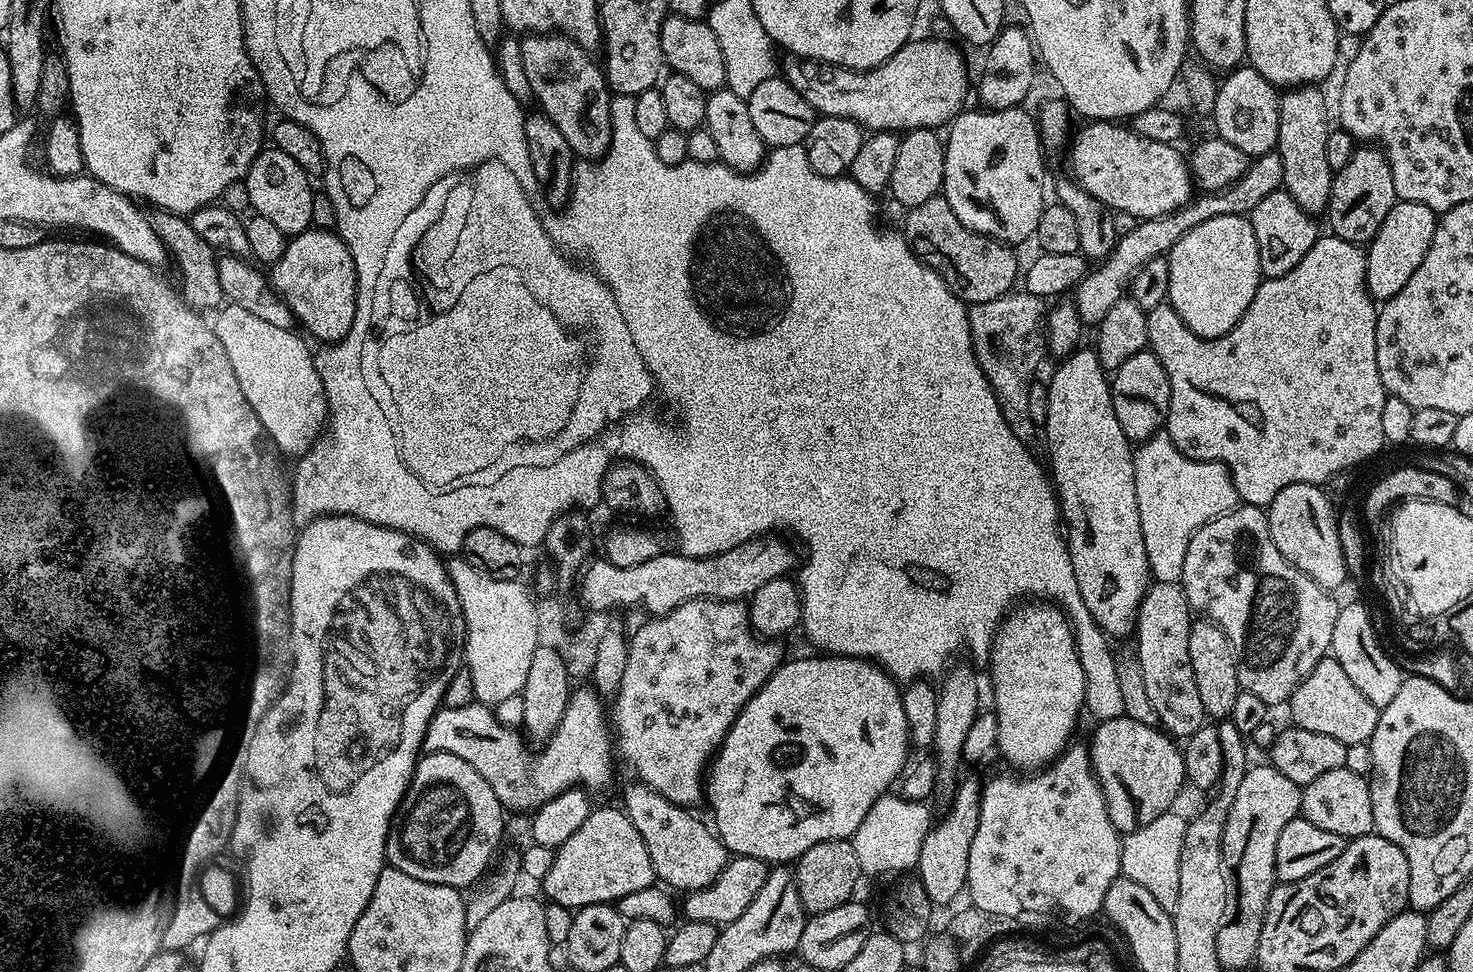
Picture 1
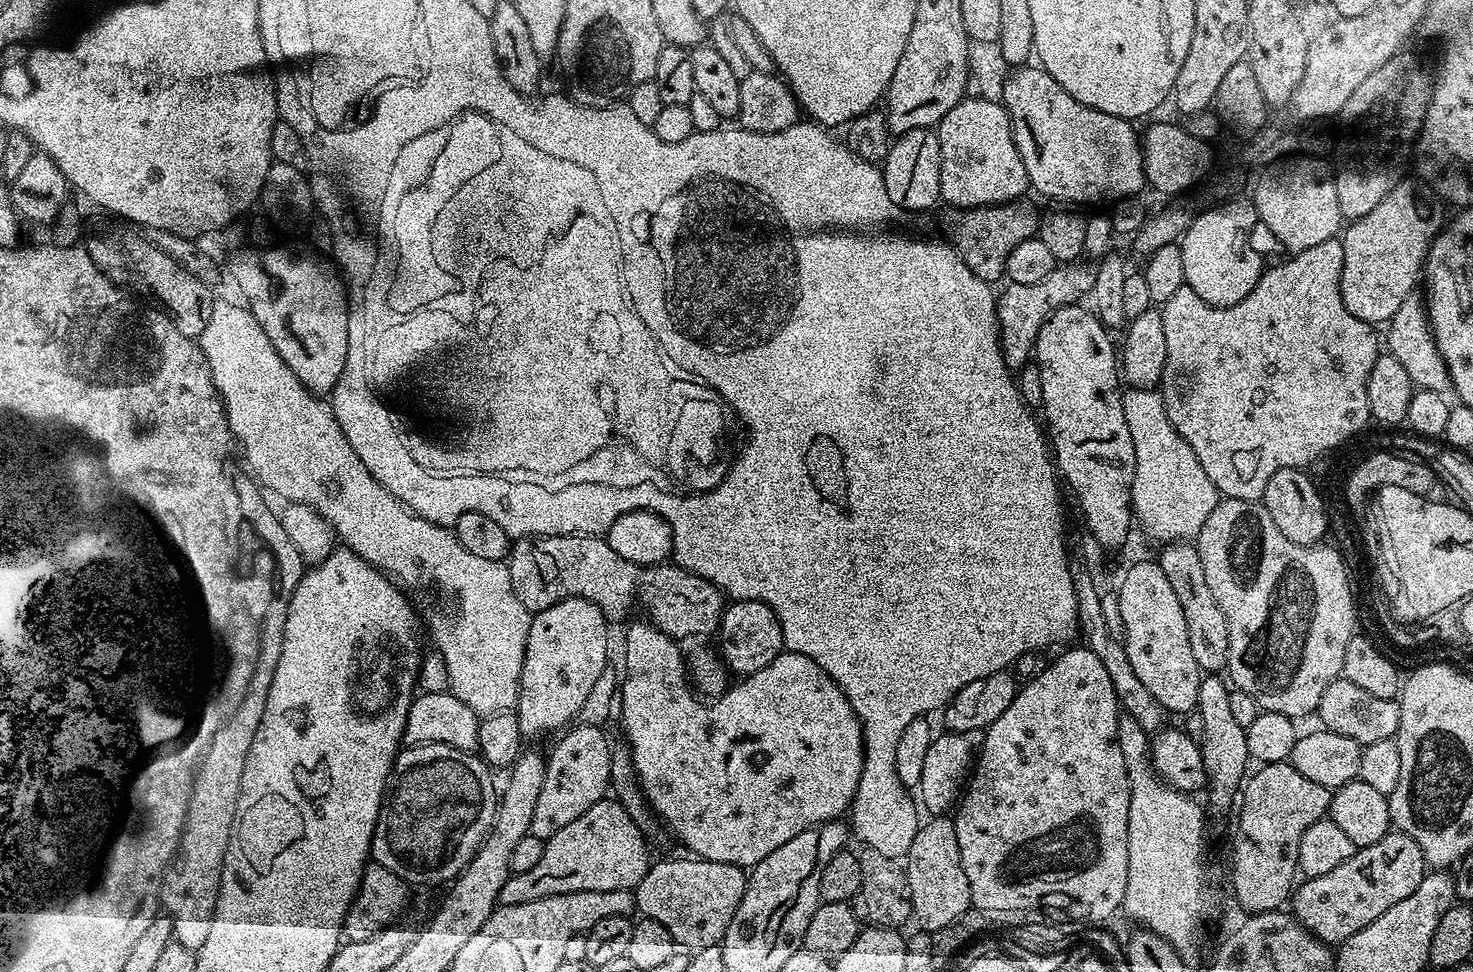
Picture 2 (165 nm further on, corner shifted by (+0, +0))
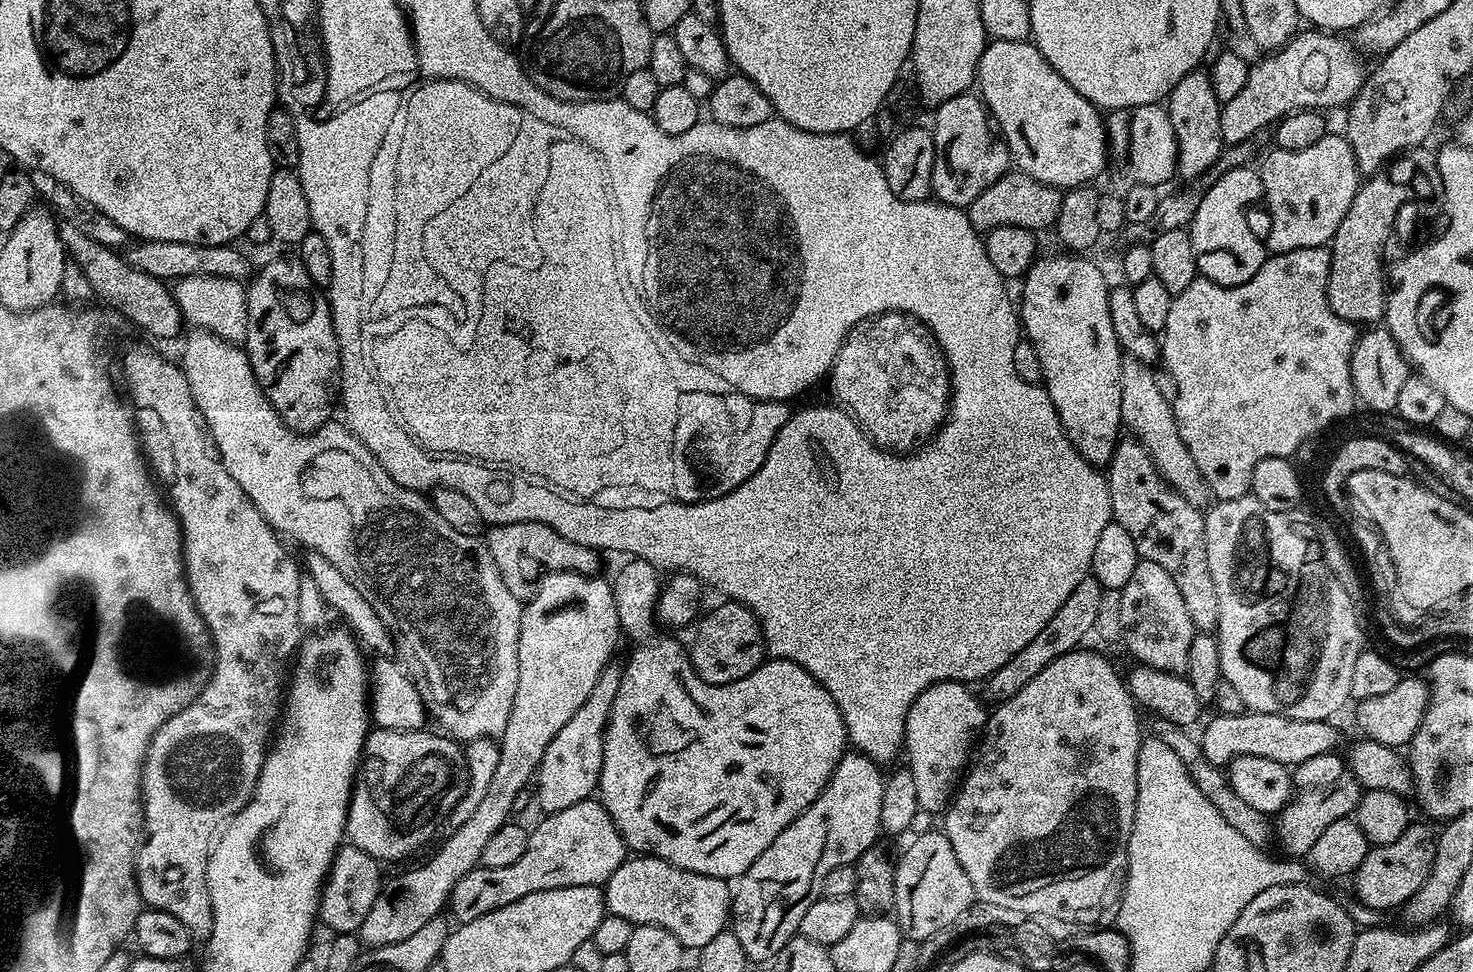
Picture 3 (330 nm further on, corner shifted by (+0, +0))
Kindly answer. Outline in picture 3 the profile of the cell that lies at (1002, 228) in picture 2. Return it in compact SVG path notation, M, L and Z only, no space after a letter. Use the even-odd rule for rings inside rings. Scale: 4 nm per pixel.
M1009 170L1002 178L998 178L998 182L994 182L994 186L978 194L978 198L974 198L974 202L968 205L966 211L973 227L980 234L993 232L1000 226L1051 229L1058 218L1058 210L1062 210L1063 197L1064 192L1061 189L1038 182L1025 172Z

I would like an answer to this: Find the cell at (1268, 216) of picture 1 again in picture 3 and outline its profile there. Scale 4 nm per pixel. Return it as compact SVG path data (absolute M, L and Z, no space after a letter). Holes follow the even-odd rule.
M1332 135L1318 138L1318 142L1314 142L1314 146L1306 146L1306 150L1273 147L1264 165L1259 165L1260 181L1264 187L1262 200L1268 203L1266 248L1269 253L1325 247L1338 230L1342 218L1346 218L1346 210L1350 210L1350 202L1354 202L1354 194L1362 183L1362 173L1356 167L1354 150L1348 145L1347 139L1343 135Z

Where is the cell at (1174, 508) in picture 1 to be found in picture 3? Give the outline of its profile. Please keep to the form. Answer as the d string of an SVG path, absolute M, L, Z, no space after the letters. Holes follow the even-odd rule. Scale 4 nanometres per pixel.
M1124 356L1120 362L1120 381L1122 382L1122 406L1120 418L1125 429L1128 428L1133 437L1150 454L1156 469L1164 476L1165 482L1177 492L1192 494L1201 487L1200 471L1194 466L1194 458L1190 458L1190 450L1186 450L1186 442L1182 442L1182 434L1178 434L1178 422L1174 422L1174 410L1169 393L1160 389L1153 369L1147 364L1138 362L1132 356Z

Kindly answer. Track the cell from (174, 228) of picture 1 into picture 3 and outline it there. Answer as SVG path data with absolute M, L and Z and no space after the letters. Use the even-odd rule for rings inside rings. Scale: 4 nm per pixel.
M60 220L58 227L65 253L78 266L82 266L82 274L86 274L86 282L90 282L93 297L97 301L105 300L100 302L117 313L120 311L130 323L137 324L142 331L160 340L172 340L179 334L182 325L180 308L176 305L173 289L165 281L142 274L142 270L130 266L119 251L94 242L94 238L86 238L86 234L82 234L82 230L78 230L71 222Z

